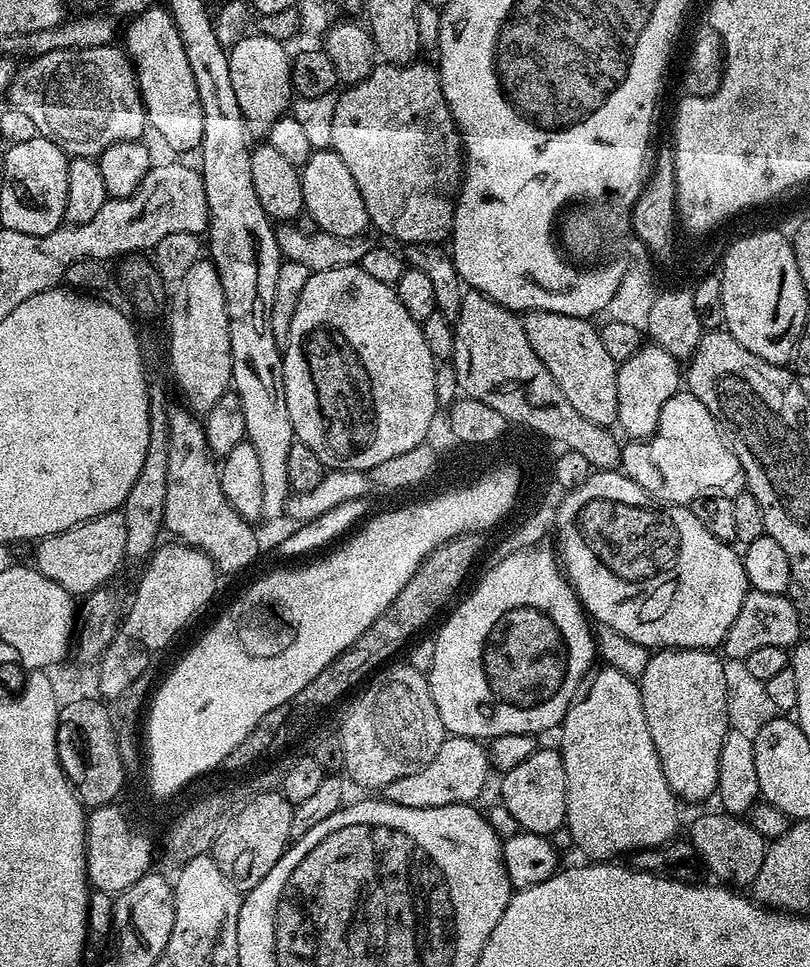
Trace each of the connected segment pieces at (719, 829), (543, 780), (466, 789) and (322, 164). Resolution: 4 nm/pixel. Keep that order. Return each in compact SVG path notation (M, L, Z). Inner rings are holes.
M723 810L708 812L700 816L688 828L687 839L694 846L700 863L713 872L717 881L737 889L747 889L758 878L758 870L762 870L762 858L766 841L747 819L730 816ZM737 884L737 885L736 885Z
M537 747L526 762L503 773L500 796L503 806L514 814L518 826L525 832L548 837L552 831L566 824L566 770L555 747Z
M449 735L442 742L438 754L422 770L414 774L406 774L406 778L398 778L398 782L390 782L382 790L385 800L394 804L411 808L433 808L434 806L450 806L451 804L472 804L480 796L480 791L488 784L490 773L490 752L481 741L471 740L469 736Z
M313 151L312 157L300 168L300 181L304 211L313 216L314 222L318 222L321 232L329 232L338 238L354 238L364 236L369 231L366 202L362 202L362 194L358 194L354 177L336 152Z

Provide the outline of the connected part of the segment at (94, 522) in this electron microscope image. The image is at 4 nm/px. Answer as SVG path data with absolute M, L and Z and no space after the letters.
M120 510L107 512L101 516L90 518L81 524L75 524L65 532L46 536L35 545L35 548L36 560L34 560L34 567L42 574L46 574L46 578L50 578L50 582L58 582L58 586L62 586L62 590L71 592L73 597L83 598L89 592L95 592L97 588L105 587L109 583L107 580L119 570L120 563L125 563L126 518L123 511Z

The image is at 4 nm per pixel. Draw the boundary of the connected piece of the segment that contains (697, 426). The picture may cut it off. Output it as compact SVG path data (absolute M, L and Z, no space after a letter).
M687 390L674 393L662 406L655 434L621 447L619 467L664 506L688 506L700 496L713 494L735 498L745 483L744 471L714 414Z

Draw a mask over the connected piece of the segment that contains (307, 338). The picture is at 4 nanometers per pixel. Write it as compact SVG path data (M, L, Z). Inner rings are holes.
M359 264L354 266L338 266L334 270L322 270L314 272L310 279L306 282L306 287L302 289L302 298L298 298L298 310L294 310L294 322L290 322L290 334L288 335L287 344L283 345L282 355L284 358L284 389L286 390L286 410L290 410L290 422L295 439L301 444L310 446L310 450L314 450L314 454L318 454L318 458L324 463L325 469L339 470L354 470L355 472L368 472L371 469L378 467L382 462L390 462L390 458L398 458L398 454L406 454L410 450L417 448L419 444L425 443L429 439L428 427L432 424L432 419L436 416L438 405L436 395L434 394L434 374L438 361L432 357L430 350L426 347L426 338L422 338L422 330L420 329L421 321L410 318L410 313L406 310L406 306L402 306L402 302L398 302L398 294L395 287L386 282L377 282L375 278L370 278L370 274L366 274L366 270L362 270Z

